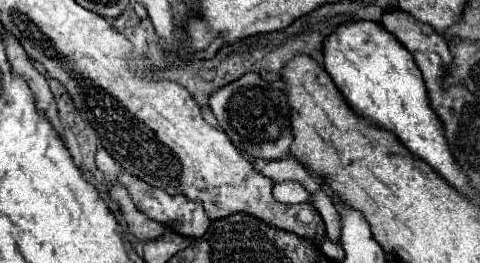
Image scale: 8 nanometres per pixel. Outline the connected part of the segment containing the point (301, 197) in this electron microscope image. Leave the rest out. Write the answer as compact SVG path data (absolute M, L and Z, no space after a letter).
M282 182L273 188L273 196L278 202L284 204L296 204L296 202L308 202L308 190L300 186L300 182Z

